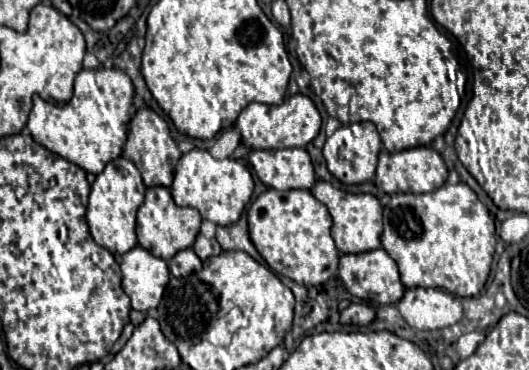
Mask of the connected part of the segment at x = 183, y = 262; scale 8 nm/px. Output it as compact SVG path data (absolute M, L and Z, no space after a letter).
M188 248L188 250L178 252L178 254L170 260L168 266L170 266L172 276L176 276L176 278L186 278L186 276L198 272L198 270L202 268L202 262L200 262L200 258L194 254L194 250Z

